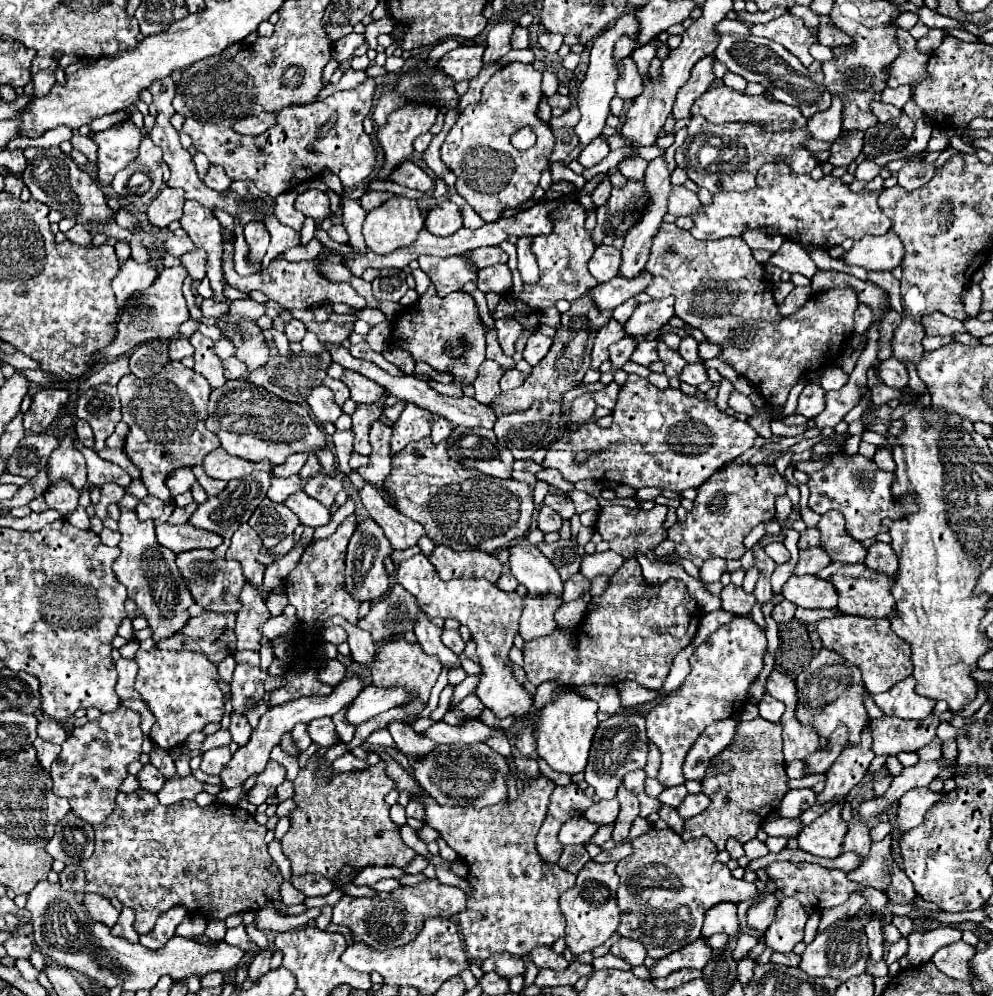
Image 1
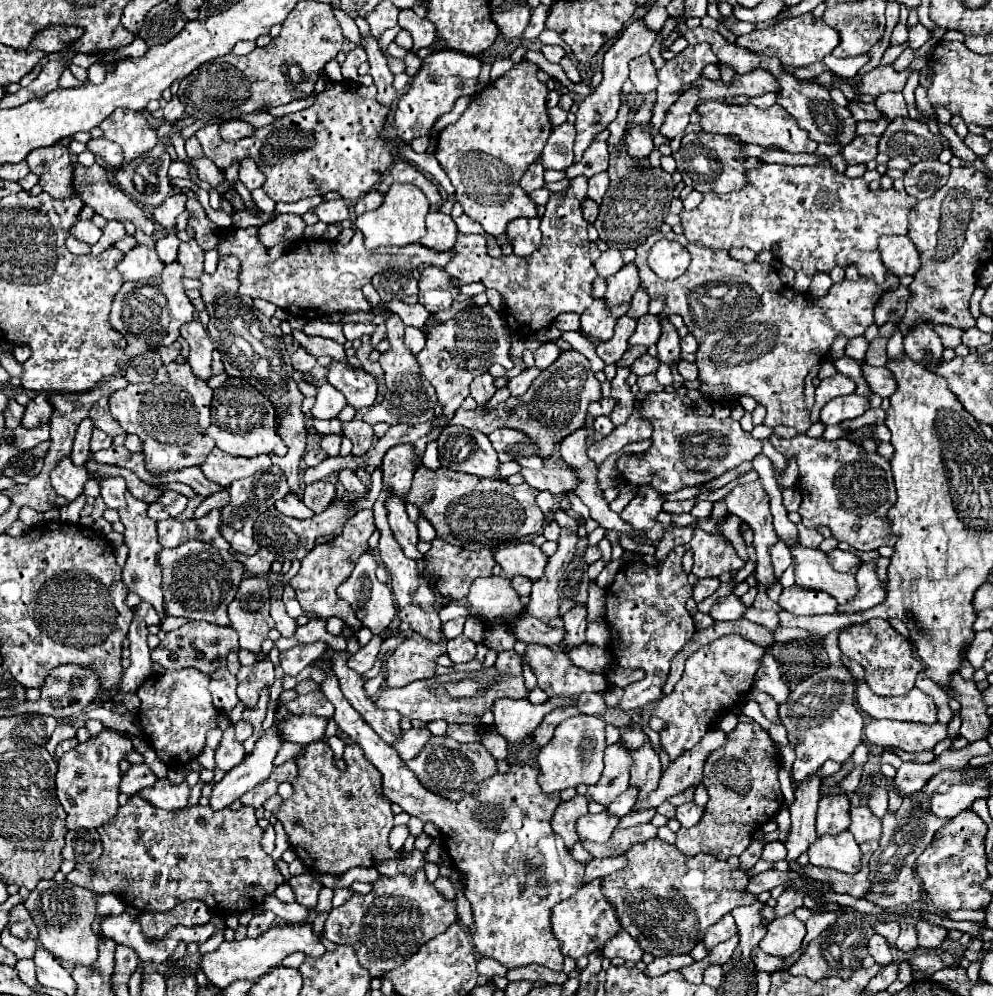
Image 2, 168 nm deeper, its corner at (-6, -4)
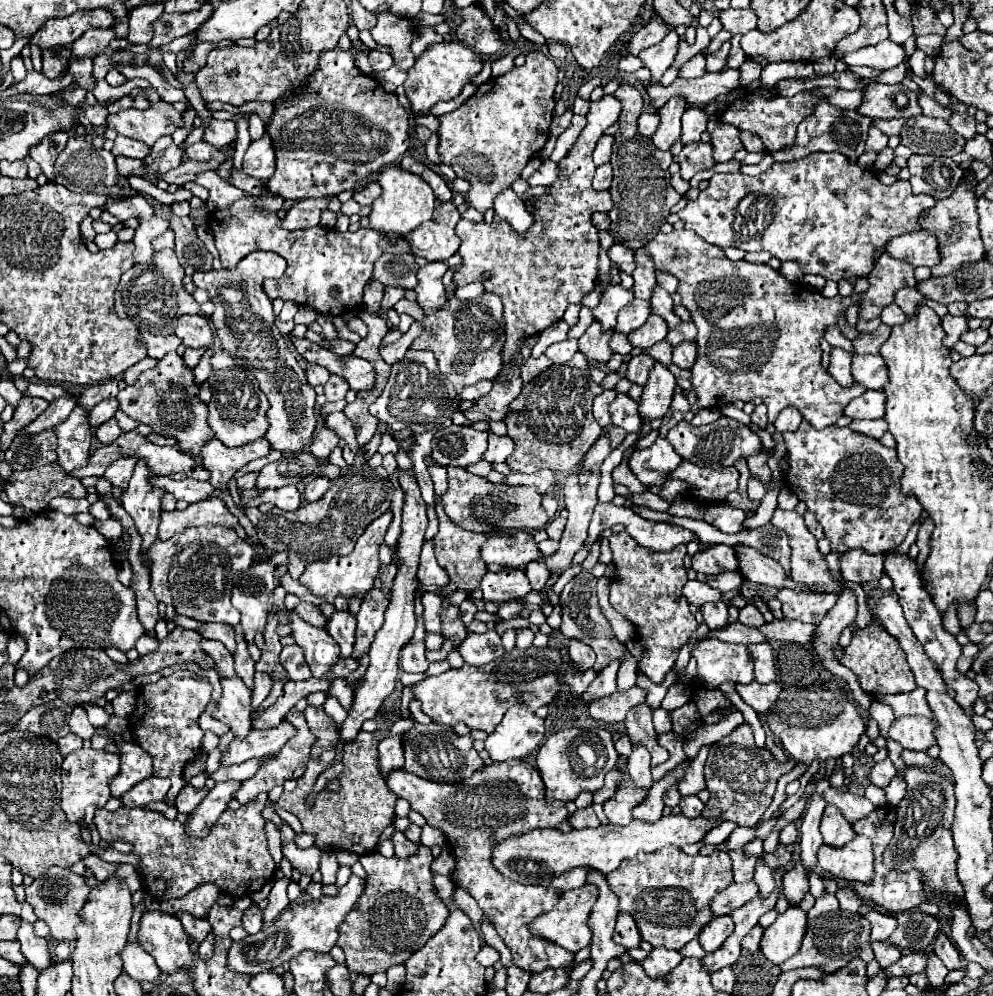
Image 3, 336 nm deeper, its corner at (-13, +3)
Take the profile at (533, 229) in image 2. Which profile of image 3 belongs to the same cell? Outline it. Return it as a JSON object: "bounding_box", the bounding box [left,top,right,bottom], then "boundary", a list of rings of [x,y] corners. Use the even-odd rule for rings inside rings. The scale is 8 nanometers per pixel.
{"bounding_box":[495,187,533,233],"boundary":[[[509,187],[509,189],[503,189],[497,199],[495,199],[495,213],[509,221],[511,227],[517,231],[517,233],[525,233],[531,225],[533,225],[533,217],[531,213],[527,211],[525,203],[517,197],[517,193]]]}

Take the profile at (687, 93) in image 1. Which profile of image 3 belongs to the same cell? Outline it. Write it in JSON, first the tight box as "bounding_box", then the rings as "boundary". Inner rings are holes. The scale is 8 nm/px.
{"bounding_box":[651,99,687,151],"boundary":[[[669,99],[669,103],[665,103],[665,107],[659,111],[661,123],[659,129],[651,135],[651,141],[657,149],[661,151],[669,151],[671,145],[679,139],[681,135],[681,115],[687,109],[683,99]]]}

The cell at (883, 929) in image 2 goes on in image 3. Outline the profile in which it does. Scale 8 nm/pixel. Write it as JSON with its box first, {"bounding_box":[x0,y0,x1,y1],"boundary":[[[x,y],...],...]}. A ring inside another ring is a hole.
{"bounding_box":[865,911,897,941],"boundary":[[[877,911],[865,913],[865,917],[871,923],[871,941],[887,941],[889,935],[895,931],[897,921],[893,915],[883,915]]]}

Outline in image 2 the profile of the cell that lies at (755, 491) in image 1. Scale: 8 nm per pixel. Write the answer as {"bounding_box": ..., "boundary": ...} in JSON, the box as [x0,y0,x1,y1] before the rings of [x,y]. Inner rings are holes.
{"bounding_box":[688,518,744,578],"boundary":[[[704,518],[704,520],[696,520],[694,524],[688,524],[688,528],[692,530],[692,540],[690,540],[690,548],[694,550],[694,568],[692,568],[692,574],[696,574],[698,578],[704,578],[704,576],[720,576],[724,572],[732,572],[732,570],[740,570],[744,566],[744,560],[734,552],[734,546],[732,542],[722,534],[722,524],[726,522],[726,518],[722,518],[718,524],[716,524],[716,532],[706,532],[698,526],[698,522],[706,522],[710,518]]]}

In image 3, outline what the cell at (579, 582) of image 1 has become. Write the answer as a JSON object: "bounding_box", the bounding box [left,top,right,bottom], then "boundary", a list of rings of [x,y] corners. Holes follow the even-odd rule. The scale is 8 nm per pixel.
{"bounding_box":[569,639,595,671],"boundary":[[[577,639],[569,641],[569,659],[573,659],[573,663],[571,663],[573,671],[587,671],[595,663],[593,649]]]}

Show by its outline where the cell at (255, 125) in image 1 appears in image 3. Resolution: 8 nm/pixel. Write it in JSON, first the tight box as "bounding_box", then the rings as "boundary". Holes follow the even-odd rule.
{"bounding_box":[203,121,237,147],"boundary":[[[211,121],[203,133],[203,141],[211,143],[213,147],[225,147],[227,143],[233,143],[235,137],[237,131],[233,121]]]}

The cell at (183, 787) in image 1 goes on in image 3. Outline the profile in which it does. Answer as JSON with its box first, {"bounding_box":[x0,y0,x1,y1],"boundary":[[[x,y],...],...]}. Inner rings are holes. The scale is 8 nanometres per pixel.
{"bounding_box":[121,777,169,809],"boundary":[[[149,777],[149,779],[143,779],[141,783],[137,783],[133,789],[129,789],[121,797],[121,801],[123,801],[123,807],[127,807],[127,809],[143,807],[151,801],[163,801],[167,791],[169,791],[169,781],[167,779]]]}

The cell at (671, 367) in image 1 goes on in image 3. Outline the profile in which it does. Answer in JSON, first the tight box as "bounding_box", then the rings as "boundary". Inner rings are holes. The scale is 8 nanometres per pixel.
{"bounding_box":[649,285,681,327],"boundary":[[[661,285],[653,287],[653,297],[649,303],[651,303],[651,311],[657,313],[659,317],[663,317],[669,327],[675,327],[677,323],[681,323],[681,319],[673,313],[673,301],[671,301],[669,293]]]}

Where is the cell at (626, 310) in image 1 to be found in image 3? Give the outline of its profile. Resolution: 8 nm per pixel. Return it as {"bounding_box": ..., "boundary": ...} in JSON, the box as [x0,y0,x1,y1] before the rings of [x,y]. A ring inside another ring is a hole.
{"bounding_box":[633,249,657,301],"boundary":[[[643,249],[635,251],[635,271],[633,271],[633,279],[635,279],[635,295],[639,295],[641,299],[649,301],[651,299],[651,287],[657,283],[655,281],[655,265],[653,259],[649,259],[649,253]]]}

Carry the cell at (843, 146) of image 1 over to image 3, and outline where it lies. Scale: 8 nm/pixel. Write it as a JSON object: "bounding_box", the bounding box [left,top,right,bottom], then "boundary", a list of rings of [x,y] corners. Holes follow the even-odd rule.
{"bounding_box":[865,127,889,151],"boundary":[[[869,127],[869,139],[867,139],[867,145],[865,145],[865,149],[869,151],[869,149],[873,149],[873,151],[881,151],[883,147],[887,147],[887,141],[889,141],[889,137],[885,135],[885,133],[881,133],[877,127]]]}

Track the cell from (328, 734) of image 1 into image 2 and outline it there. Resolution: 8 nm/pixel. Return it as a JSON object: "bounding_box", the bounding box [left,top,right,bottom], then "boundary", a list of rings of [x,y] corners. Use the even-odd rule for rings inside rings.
{"bounding_box":[280,716,328,746],"boundary":[[[290,716],[288,720],[280,722],[280,730],[286,740],[298,742],[302,746],[316,742],[324,738],[328,718],[318,718],[318,716]]]}

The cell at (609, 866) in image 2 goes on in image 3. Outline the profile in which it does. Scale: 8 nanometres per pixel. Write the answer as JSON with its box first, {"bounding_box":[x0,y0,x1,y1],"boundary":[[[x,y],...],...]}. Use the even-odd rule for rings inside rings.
{"bounding_box":[551,867,589,893],"boundary":[[[577,867],[573,871],[565,871],[559,879],[555,879],[551,883],[551,889],[565,893],[565,891],[571,891],[571,889],[577,889],[577,887],[585,885],[585,881],[587,881],[587,869],[589,867]]]}

